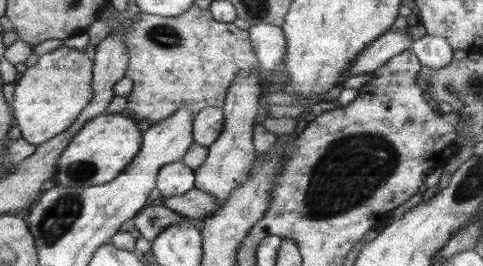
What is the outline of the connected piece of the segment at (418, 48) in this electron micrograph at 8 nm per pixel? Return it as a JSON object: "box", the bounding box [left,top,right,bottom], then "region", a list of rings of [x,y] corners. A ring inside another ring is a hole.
{"box":[412,35,454,69],"region":[[[426,35],[412,41],[412,52],[423,62],[424,67],[442,69],[453,59],[454,51],[444,37]]]}

